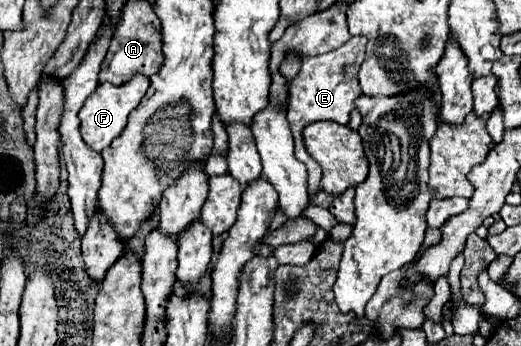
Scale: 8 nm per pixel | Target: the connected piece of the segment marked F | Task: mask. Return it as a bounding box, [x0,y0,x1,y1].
[80,76,148,152]

